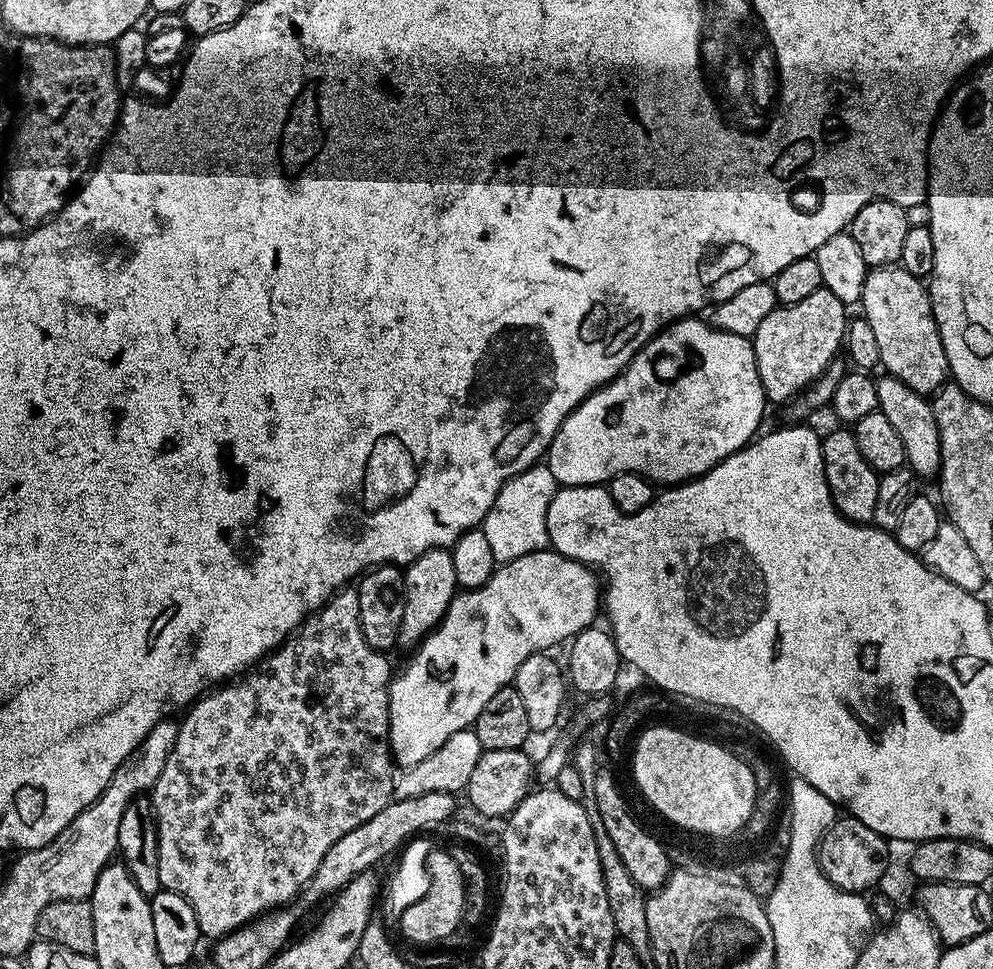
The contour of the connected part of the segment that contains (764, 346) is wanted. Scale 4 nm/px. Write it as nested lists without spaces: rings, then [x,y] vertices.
[[[819,288],[802,302],[781,304],[766,319],[758,325],[758,330],[750,337],[754,358],[758,362],[758,378],[764,387],[765,397],[776,404],[783,405],[800,395],[805,388],[811,386],[822,373],[830,367],[832,361],[837,359],[839,350],[846,340],[846,319],[844,320],[846,306],[830,294],[830,290]]]

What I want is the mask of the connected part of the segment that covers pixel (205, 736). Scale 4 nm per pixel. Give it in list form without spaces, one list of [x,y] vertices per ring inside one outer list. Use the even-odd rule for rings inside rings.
[[[345,586],[331,596],[317,612],[311,612],[303,624],[280,647],[272,649],[255,667],[245,671],[239,678],[233,679],[223,686],[216,686],[205,691],[183,713],[183,716],[185,716],[184,720],[179,721],[178,738],[166,758],[166,764],[162,766],[162,774],[158,774],[158,782],[152,787],[150,799],[152,809],[156,811],[156,841],[158,842],[158,858],[160,859],[158,862],[158,878],[160,879],[161,889],[165,892],[178,894],[182,898],[186,898],[186,902],[190,902],[190,910],[194,910],[194,918],[198,918],[201,937],[208,938],[208,936],[212,936],[211,938],[219,938],[229,936],[231,932],[244,927],[245,924],[253,923],[257,918],[273,910],[279,910],[291,905],[293,903],[292,899],[295,896],[297,899],[307,888],[308,883],[316,877],[316,871],[322,866],[322,858],[326,858],[326,852],[330,850],[330,846],[334,846],[334,842],[338,842],[338,838],[350,834],[350,830],[358,830],[358,826],[362,826],[364,822],[370,822],[370,818],[374,818],[374,814],[378,814],[378,810],[382,810],[394,798],[394,771],[392,772],[394,761],[392,759],[392,749],[388,746],[388,687],[392,684],[394,667],[392,668],[392,664],[388,659],[389,657],[385,653],[374,650],[370,646],[370,642],[366,642],[366,638],[362,638],[362,626],[358,622],[358,594],[355,587]]]

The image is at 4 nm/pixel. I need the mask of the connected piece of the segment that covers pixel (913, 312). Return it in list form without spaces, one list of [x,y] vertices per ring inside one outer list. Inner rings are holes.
[[[899,266],[871,269],[864,283],[859,307],[864,308],[862,318],[870,322],[874,330],[874,339],[878,342],[878,354],[883,371],[889,376],[898,378],[898,382],[906,382],[910,390],[931,397],[949,379],[948,359],[942,346],[940,331],[932,313],[932,300],[928,296],[925,281],[921,277],[910,274]]]

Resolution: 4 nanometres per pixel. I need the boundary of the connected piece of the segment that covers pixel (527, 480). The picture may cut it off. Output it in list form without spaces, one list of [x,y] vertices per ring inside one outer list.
[[[544,462],[533,464],[522,474],[507,480],[502,490],[498,490],[498,498],[494,498],[494,506],[490,506],[482,525],[497,565],[509,564],[514,558],[542,552],[549,547],[546,514],[557,490],[554,474]]]

